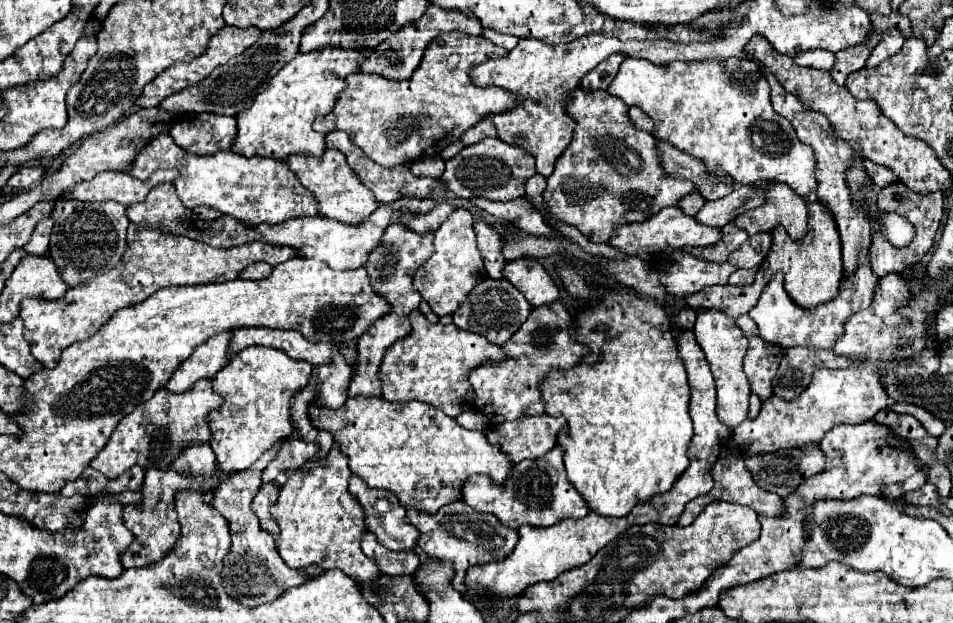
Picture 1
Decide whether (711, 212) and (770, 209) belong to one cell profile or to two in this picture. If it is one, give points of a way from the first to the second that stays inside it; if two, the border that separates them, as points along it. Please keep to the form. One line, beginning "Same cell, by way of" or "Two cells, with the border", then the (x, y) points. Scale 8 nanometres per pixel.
Two cells, with the border (732, 222), (734, 217), (741, 215), (744, 211), (749, 210), (749, 208), (760, 206), (761, 202), (764, 202), (766, 190)

